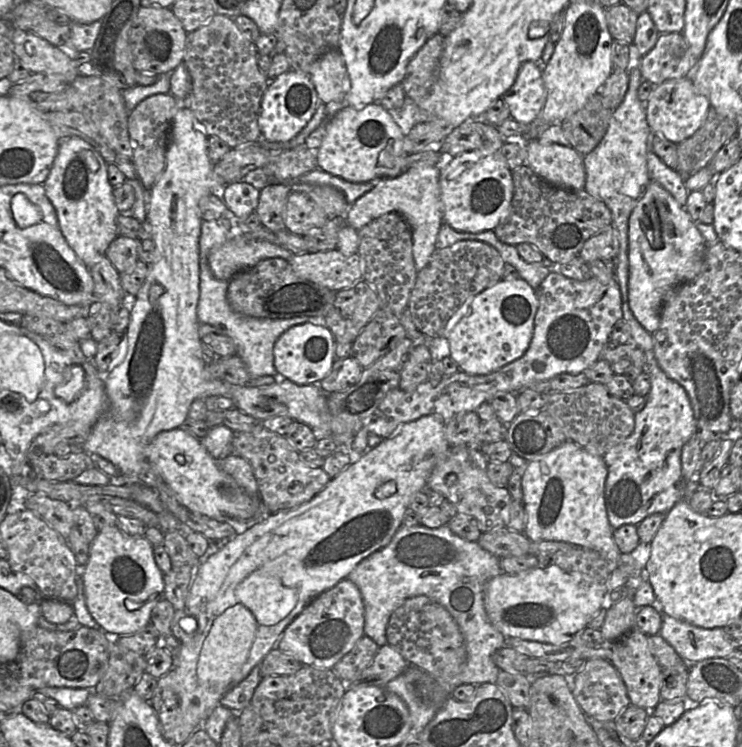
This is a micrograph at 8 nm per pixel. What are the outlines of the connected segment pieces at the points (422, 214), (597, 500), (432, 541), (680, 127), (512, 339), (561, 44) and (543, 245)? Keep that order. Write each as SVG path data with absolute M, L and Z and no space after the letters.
M413 164L397 177L377 180L369 192L350 206L345 224L358 231L385 214L400 214L412 231L412 253L416 271L419 272L436 250L436 240L443 223L440 170L441 165Z
M567 440L537 460L528 463L522 475L523 504L526 512L524 534L531 541L565 541L593 549L608 563L618 563L620 550L613 538L605 504L607 466L602 456L590 454L577 443Z
M419 524L411 527L402 525L386 546L362 560L348 578L358 587L363 599L364 633L379 647L387 644L386 630L391 614L406 599L425 595L449 611L461 629L467 649L467 662L464 670L448 681L448 694L452 697L453 690L462 684L496 683L500 669L494 663L492 656L497 649L506 646L507 638L489 620L484 599L488 582L500 573L502 573L500 559L482 548L478 542L461 538L447 525L430 528Z
M689 77L669 79L657 84L645 103L648 125L653 133L660 134L674 143L693 135L706 119L710 108L708 97Z
M502 278L473 297L449 319L443 335L448 338L449 356L458 364L461 371L470 375L486 375L499 370L522 357L527 351L533 336L537 310L536 290L521 278L513 280Z
M571 1L565 8L565 27L561 38L555 44L550 60L543 64L547 98L539 117L531 125L509 118L495 126L498 132L504 137L522 135L529 139L537 139L547 126L560 124L581 109L613 71L611 61L613 43L614 39L606 21L606 9L598 2Z
M522 165L512 171L513 195L508 216L493 230L497 239L516 246L528 243L552 264L562 264L576 257L585 241L612 225L607 205L585 189L570 190L554 186Z

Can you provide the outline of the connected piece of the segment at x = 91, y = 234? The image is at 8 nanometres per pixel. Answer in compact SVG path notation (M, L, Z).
M79 137L61 140L57 156L43 187L56 211L59 227L67 243L86 267L92 267L106 256L108 247L117 237L116 220L120 214L113 197L114 188L108 180L107 164L101 154Z

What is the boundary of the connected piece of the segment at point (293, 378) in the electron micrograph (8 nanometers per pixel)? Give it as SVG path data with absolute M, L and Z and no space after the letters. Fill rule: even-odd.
M322 321L295 325L280 335L274 344L274 368L279 375L297 385L317 385L331 369L334 344L331 331Z

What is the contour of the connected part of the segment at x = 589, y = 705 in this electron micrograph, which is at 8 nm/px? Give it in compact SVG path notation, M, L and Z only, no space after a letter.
M589 659L573 677L572 694L588 718L614 721L627 708L629 700L625 683L614 665L606 659Z

